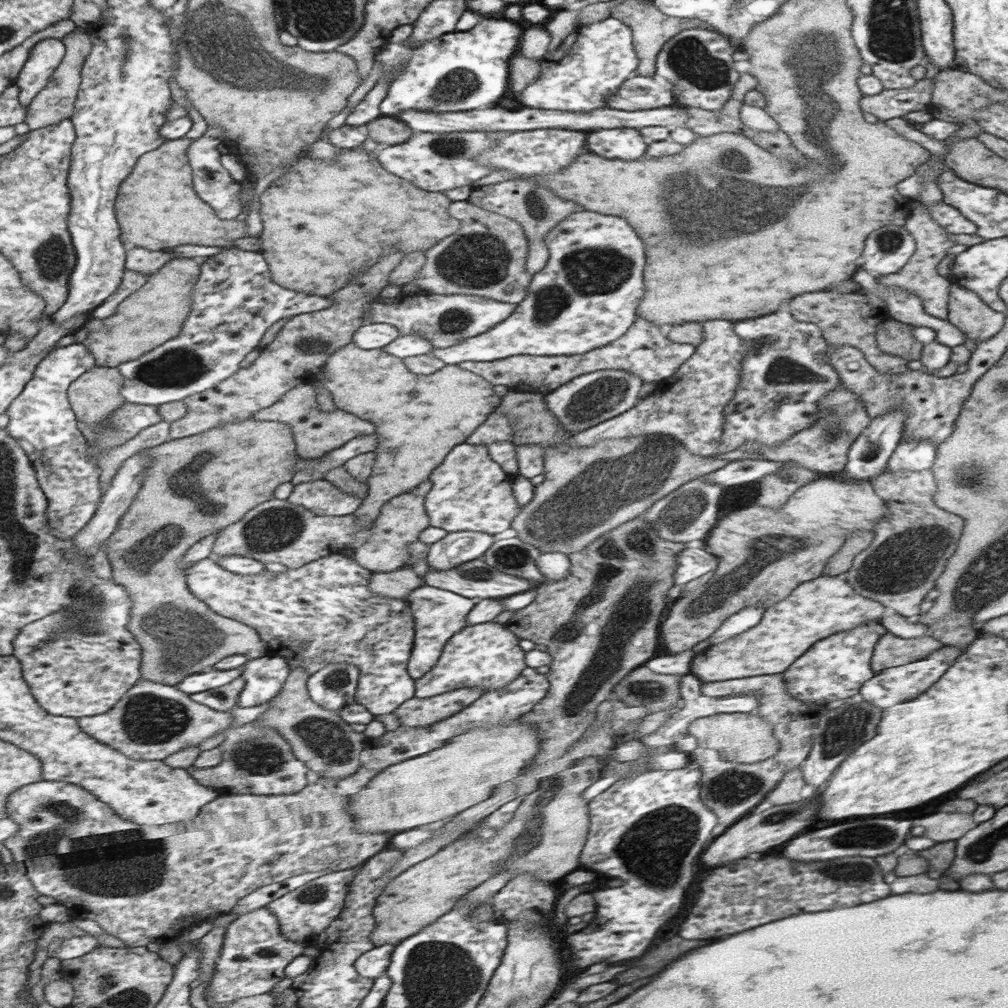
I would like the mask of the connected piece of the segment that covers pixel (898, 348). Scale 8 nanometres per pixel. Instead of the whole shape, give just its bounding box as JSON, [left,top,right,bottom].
[878,319,923,360]

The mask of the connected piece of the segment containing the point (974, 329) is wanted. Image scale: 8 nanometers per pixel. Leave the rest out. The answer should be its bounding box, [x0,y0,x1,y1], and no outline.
[947,283,1005,350]

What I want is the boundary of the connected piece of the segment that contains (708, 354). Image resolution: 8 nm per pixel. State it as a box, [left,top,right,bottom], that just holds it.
[566,320,746,457]

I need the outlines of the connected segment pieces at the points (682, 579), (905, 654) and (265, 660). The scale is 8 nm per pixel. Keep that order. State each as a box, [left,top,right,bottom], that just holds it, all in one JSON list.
[[674,544,718,586],[872,632,943,674],[237,654,291,708]]

